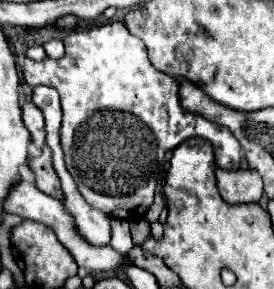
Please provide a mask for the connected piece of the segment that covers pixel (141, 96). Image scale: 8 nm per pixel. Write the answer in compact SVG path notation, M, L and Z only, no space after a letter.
M123 22L95 26L85 32L71 32L65 36L65 56L61 60L29 60L22 65L24 83L29 86L53 86L61 96L63 124L61 148L65 152L65 166L73 176L81 196L97 210L119 220L143 218L155 198L155 166L163 162L167 150L177 148L187 138L203 138L211 142L215 166L223 170L237 170L243 158L237 138L223 126L207 120L201 114L189 112L179 104L179 82L163 78L147 58L145 44L133 36Z

